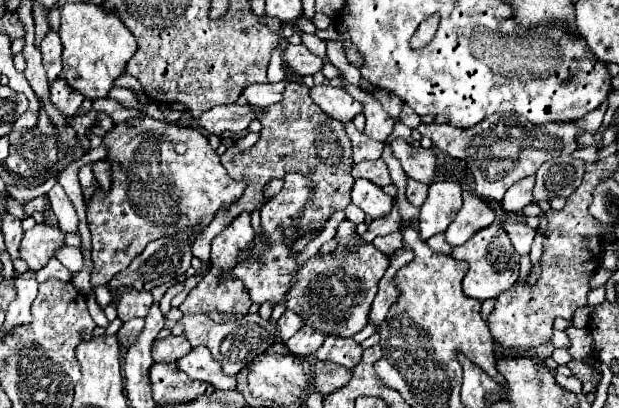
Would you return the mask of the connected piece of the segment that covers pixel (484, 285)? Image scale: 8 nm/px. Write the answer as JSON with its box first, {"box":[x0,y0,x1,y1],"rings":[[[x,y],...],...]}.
{"box":[452,224,520,300],"rings":[[[496,224],[488,226],[486,230],[480,230],[478,234],[474,234],[470,238],[470,242],[454,248],[452,256],[458,258],[458,260],[464,260],[468,264],[468,272],[462,280],[462,288],[464,288],[464,294],[470,296],[470,298],[476,298],[476,300],[496,298],[500,292],[514,286],[516,280],[518,280],[516,268],[518,268],[520,256],[512,248],[506,232]]]}

